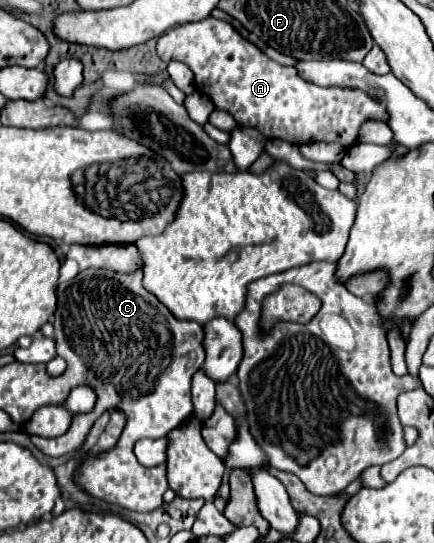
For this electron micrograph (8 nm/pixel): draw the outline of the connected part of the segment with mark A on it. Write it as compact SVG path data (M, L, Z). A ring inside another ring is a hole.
M205 18L199 22L189 22L175 26L167 30L157 40L157 56L169 64L169 62L183 62L191 68L195 74L195 86L197 90L203 90L217 110L225 110L233 114L237 124L245 128L259 130L265 138L279 138L289 144L311 144L311 142L335 142L343 148L351 148L357 144L359 130L365 122L377 120L377 122L389 122L389 112L385 104L365 90L359 88L339 88L339 86L317 86L313 82L307 82L299 76L299 72L293 66L283 66L271 60L267 54L263 54L255 44L245 40L233 26L229 26L223 20L217 18Z

